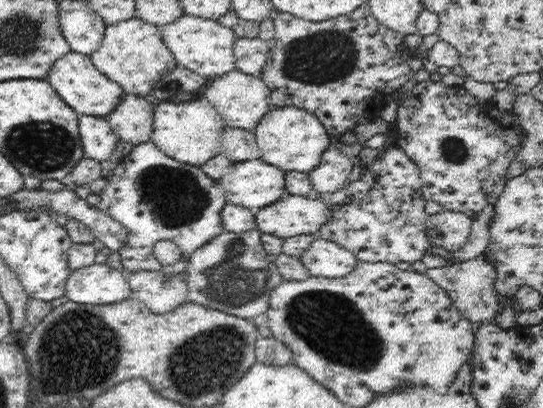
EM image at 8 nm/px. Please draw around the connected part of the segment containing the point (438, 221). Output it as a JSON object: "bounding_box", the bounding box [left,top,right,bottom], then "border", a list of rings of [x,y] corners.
{"bounding_box":[426,211,473,252],"border":[[[455,211],[431,215],[426,223],[429,242],[450,252],[460,250],[473,233],[473,221],[467,214]]]}

